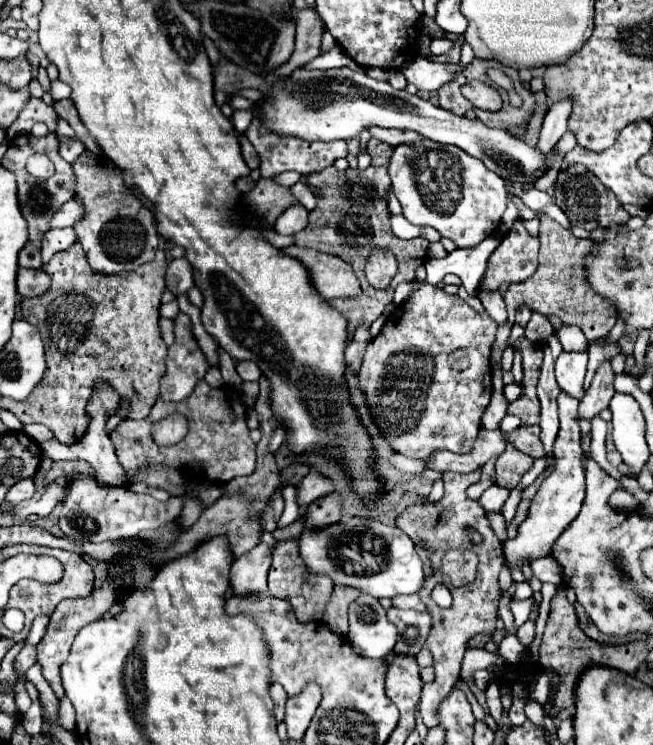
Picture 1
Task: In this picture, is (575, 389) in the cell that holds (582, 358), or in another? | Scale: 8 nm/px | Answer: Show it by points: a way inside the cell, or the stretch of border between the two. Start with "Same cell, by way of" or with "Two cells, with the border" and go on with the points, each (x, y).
Same cell, by way of (575, 374)

